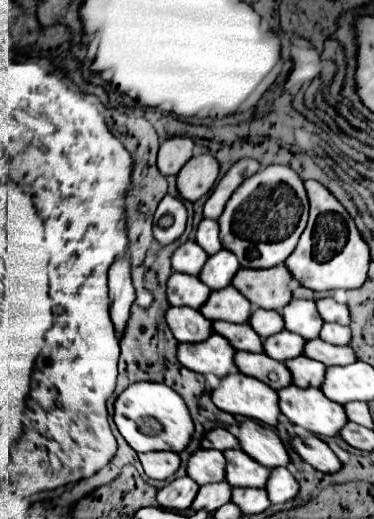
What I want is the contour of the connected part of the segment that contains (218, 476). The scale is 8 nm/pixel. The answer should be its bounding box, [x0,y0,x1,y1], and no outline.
[187,448,227,484]

